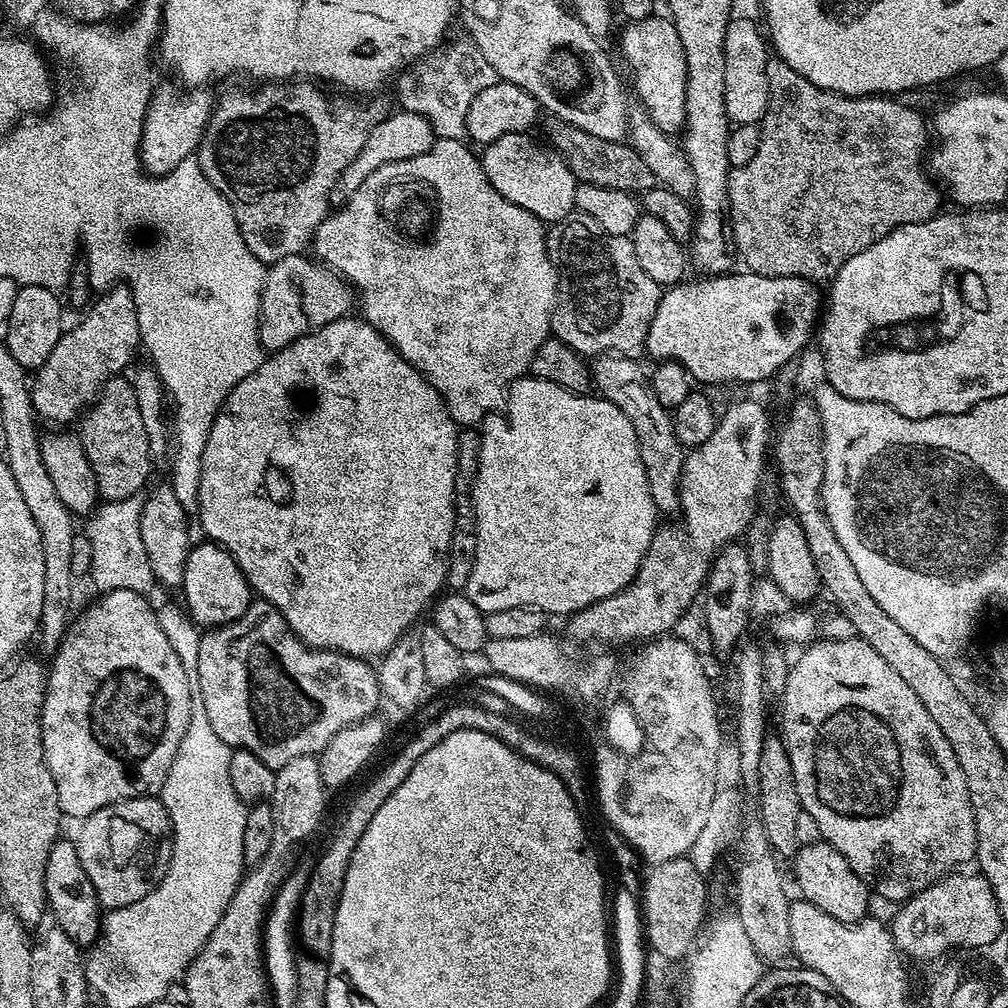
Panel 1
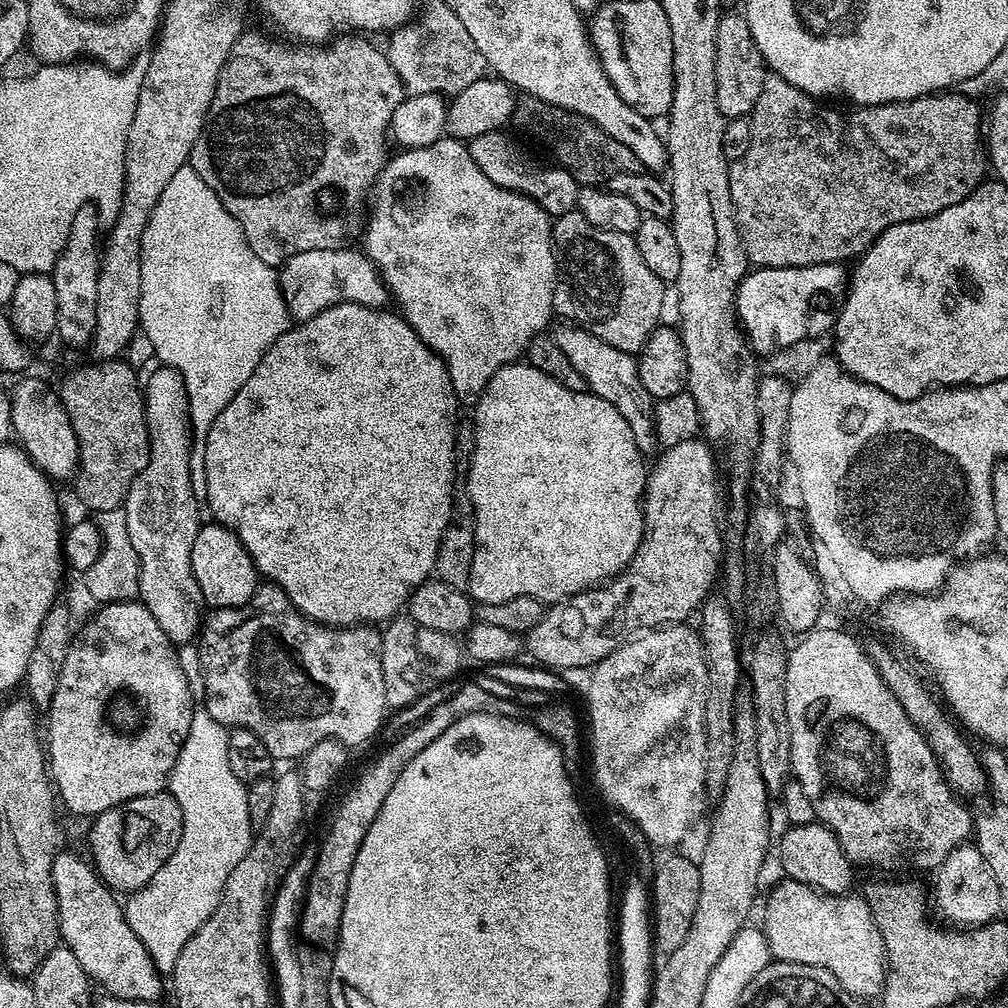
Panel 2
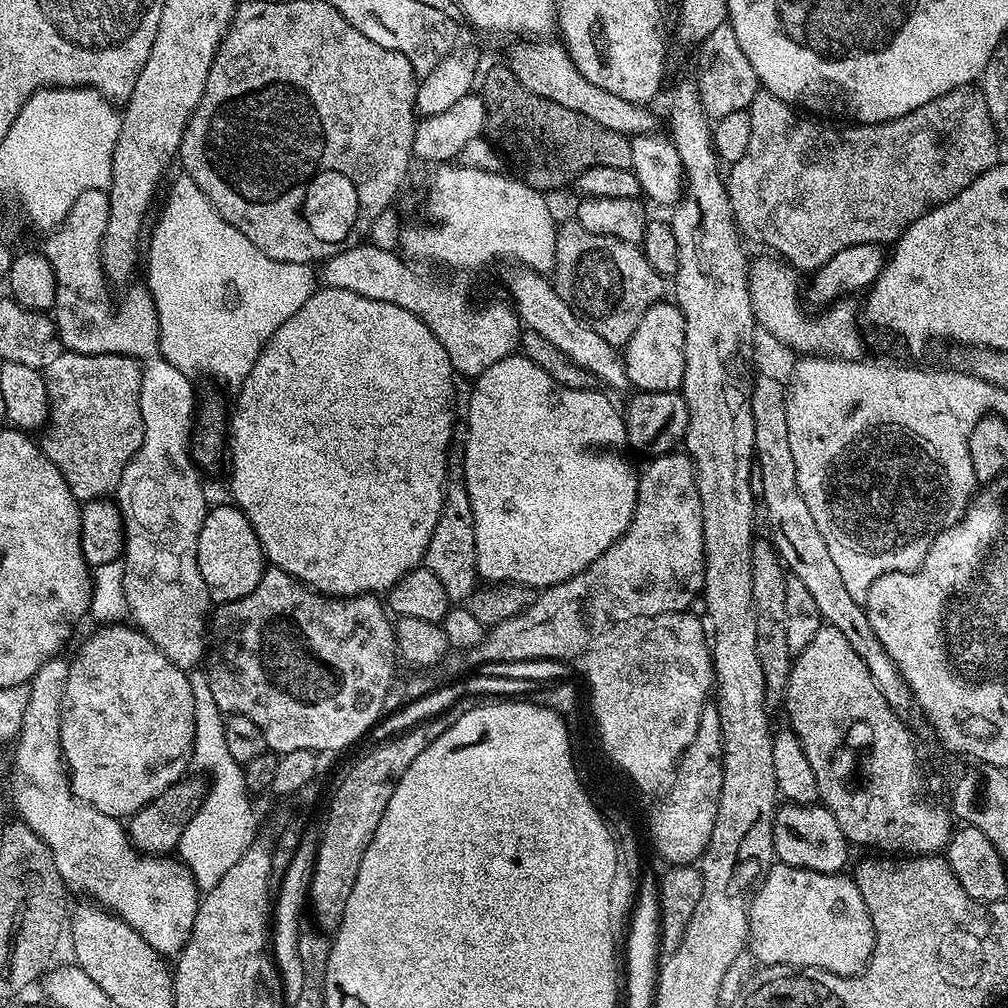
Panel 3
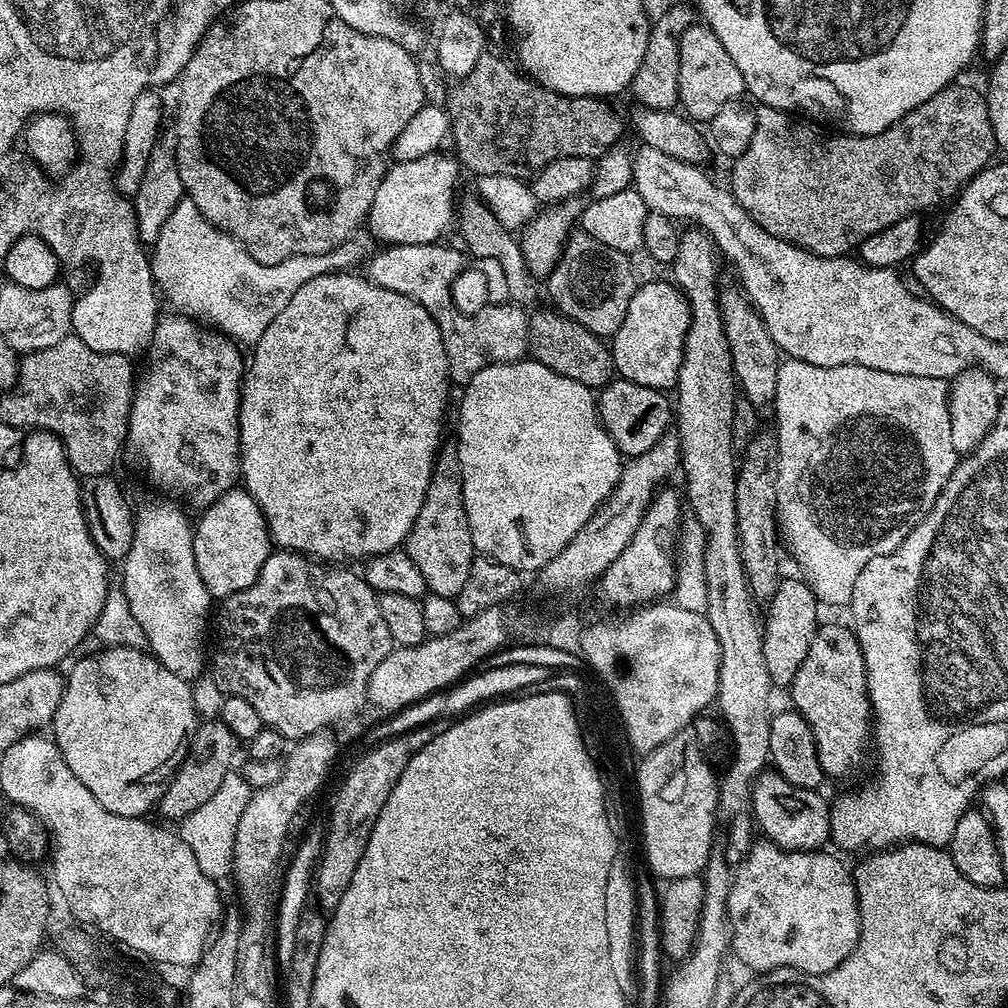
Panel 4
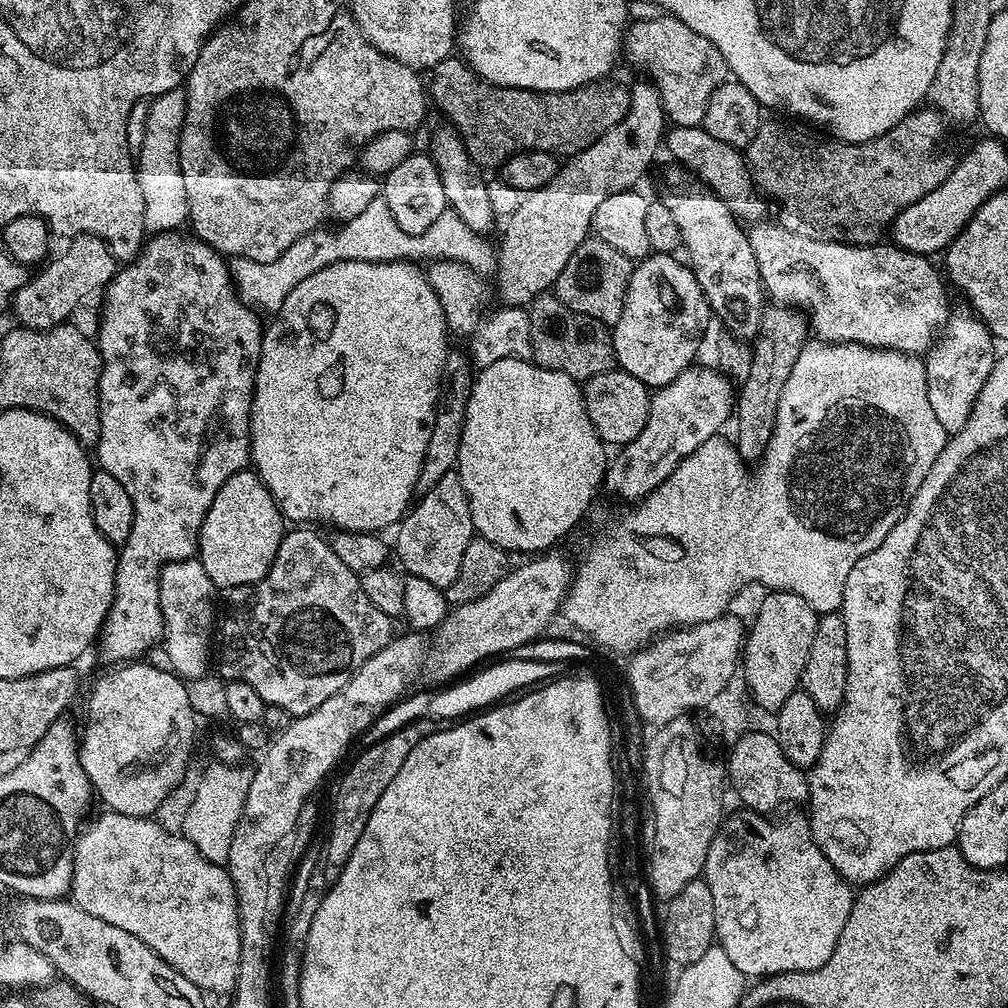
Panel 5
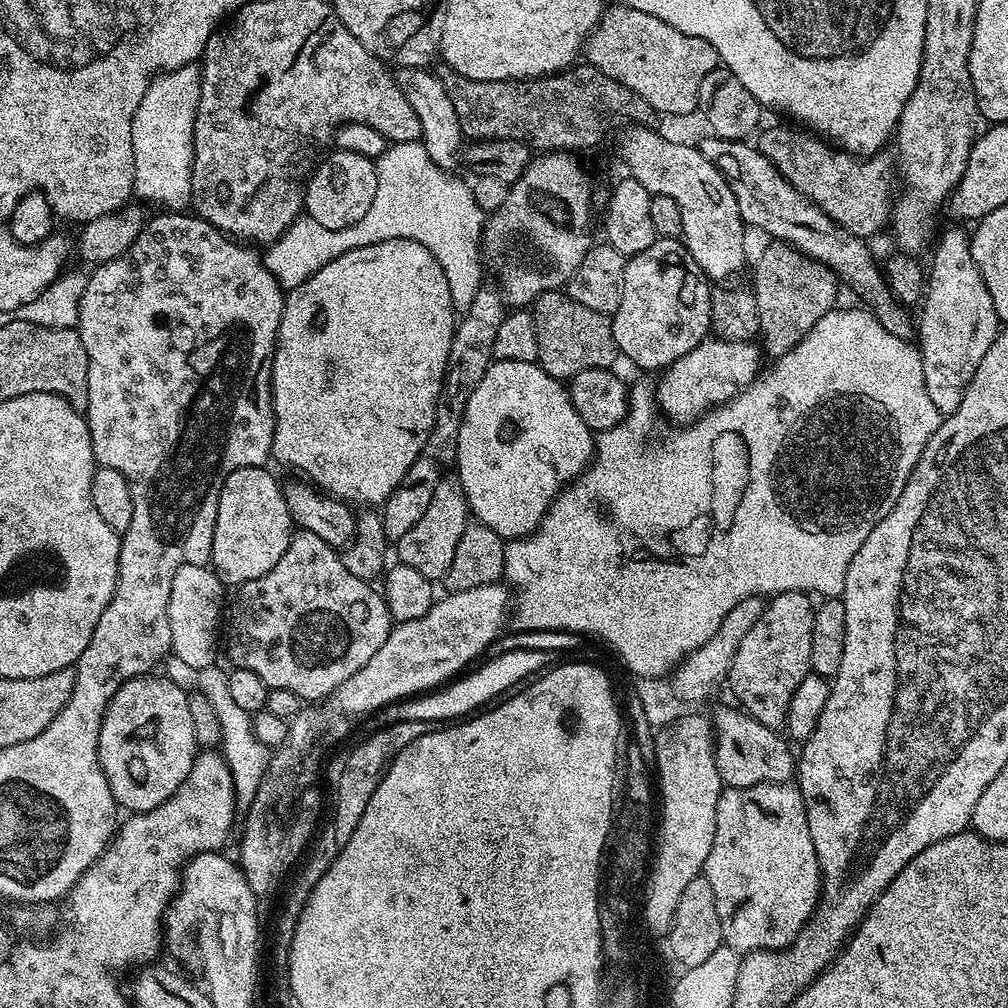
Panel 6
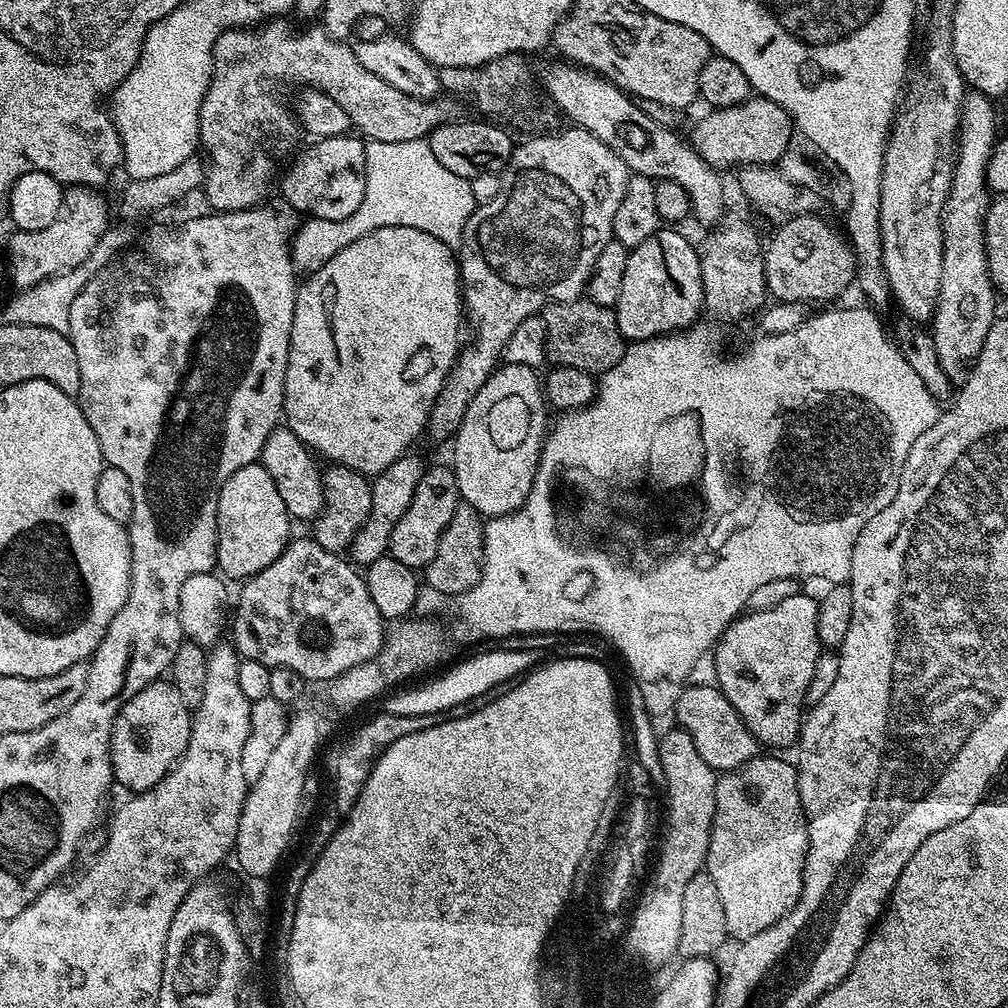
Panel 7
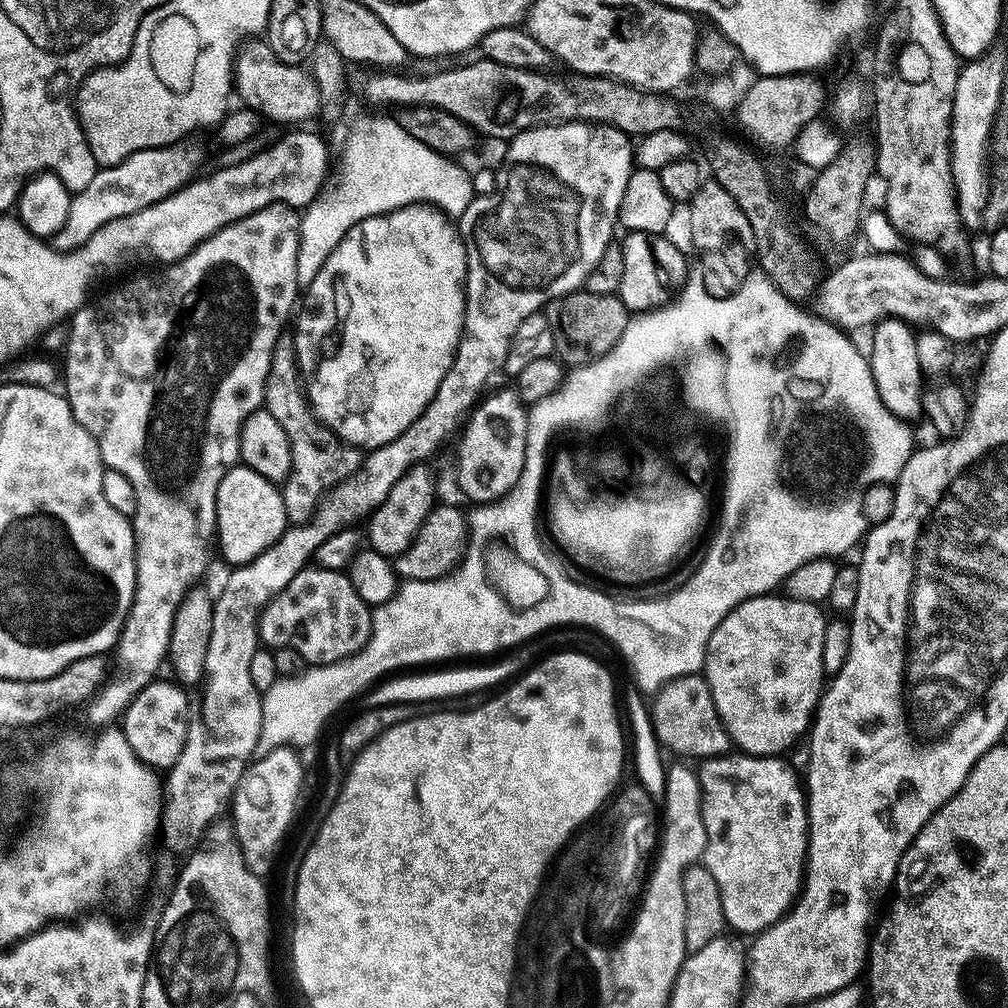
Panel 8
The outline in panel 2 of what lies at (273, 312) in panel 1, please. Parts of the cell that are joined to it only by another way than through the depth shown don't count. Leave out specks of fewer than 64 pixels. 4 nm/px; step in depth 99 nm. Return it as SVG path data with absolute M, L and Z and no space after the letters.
M344 247L306 250L306 254L294 254L279 269L280 293L293 321L314 318L335 304L361 304L378 309L385 307L386 289L375 264L363 251L351 252Z

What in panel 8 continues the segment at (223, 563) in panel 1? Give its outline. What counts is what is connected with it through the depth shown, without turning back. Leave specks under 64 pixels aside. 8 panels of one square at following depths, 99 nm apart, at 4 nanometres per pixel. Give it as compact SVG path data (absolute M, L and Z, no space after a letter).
M232 468L218 486L216 499L216 535L218 552L224 555L228 566L249 564L262 550L274 546L289 527L284 493L271 480L262 478L252 468Z

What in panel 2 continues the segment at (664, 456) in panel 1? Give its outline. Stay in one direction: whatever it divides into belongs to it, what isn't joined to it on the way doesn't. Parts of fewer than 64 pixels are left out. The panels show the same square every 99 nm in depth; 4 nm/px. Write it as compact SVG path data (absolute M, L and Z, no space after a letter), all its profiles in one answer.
M564 327L568 328L560 328L554 332L558 350L562 350L562 354L566 354L566 358L570 358L574 370L578 370L578 374L582 374L582 378L586 378L588 391L593 396L610 402L610 406L614 406L614 410L618 410L618 414L622 414L622 418L626 418L626 422L630 426L630 434L634 434L634 446L638 446L640 455L645 458L655 457L658 452L658 441L652 417L654 401L646 390L646 386L642 386L642 378L638 374L636 365L637 357L631 352L623 352L602 342L602 338L590 334L585 328Z

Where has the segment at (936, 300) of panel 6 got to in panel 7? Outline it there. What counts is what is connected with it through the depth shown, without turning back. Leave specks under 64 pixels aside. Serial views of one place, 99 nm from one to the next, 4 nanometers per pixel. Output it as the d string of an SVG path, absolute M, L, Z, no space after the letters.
M972 90L965 95L960 108L960 125L958 143L954 148L952 165L952 181L949 193L946 194L944 213L941 214L941 234L944 236L942 250L942 276L940 297L937 298L936 310L930 321L930 333L937 351L938 362L942 370L952 382L959 381L969 371L970 365L982 350L986 342L986 334L998 319L996 300L998 293L992 287L992 279L988 273L988 255L984 245L984 219L988 217L990 189L988 187L988 163L992 157L992 149L996 147L996 108L989 97Z

